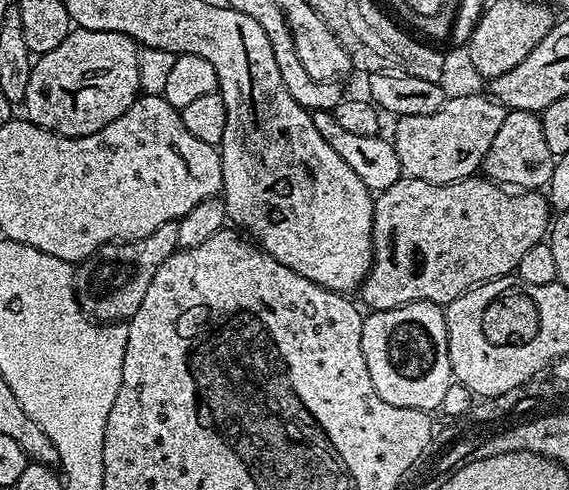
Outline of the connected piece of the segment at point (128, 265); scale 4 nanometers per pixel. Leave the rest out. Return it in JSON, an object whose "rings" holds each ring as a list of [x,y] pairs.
{"rings":[[[178,222],[166,223],[130,245],[119,245],[114,250],[101,247],[90,259],[82,260],[77,267],[77,298],[84,312],[95,321],[130,321],[141,309],[153,273],[179,247],[178,228]]]}

